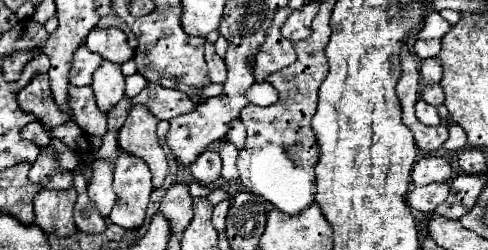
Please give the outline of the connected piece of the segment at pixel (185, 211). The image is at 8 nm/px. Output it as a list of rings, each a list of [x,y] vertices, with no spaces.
[[[174,184],[168,188],[166,196],[160,202],[160,212],[168,220],[168,226],[174,234],[180,234],[186,230],[186,226],[192,220],[192,198],[188,194],[186,184]]]

